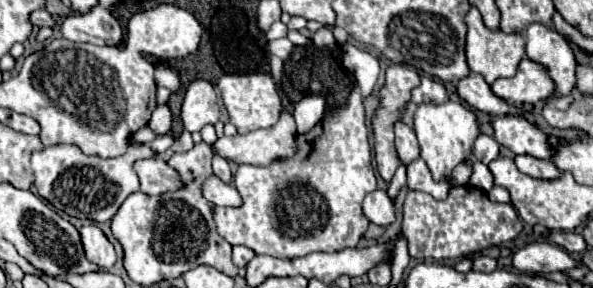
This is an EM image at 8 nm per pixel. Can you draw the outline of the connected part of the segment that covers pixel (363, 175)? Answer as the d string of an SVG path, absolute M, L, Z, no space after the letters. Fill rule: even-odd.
M359 89L351 91L351 97L345 105L327 107L323 119L315 125L305 137L297 137L297 153L291 157L277 159L269 167L241 165L235 173L235 187L243 199L239 207L213 207L213 219L217 233L231 245L245 245L255 251L255 255L273 255L279 259L303 257L313 251L339 251L343 247L355 247L363 233L369 227L369 219L361 211L363 195L377 189L377 177L371 161L369 145L369 127L365 123L365 105ZM313 195L321 199L321 205L315 203ZM311 199L307 207L305 201Z

